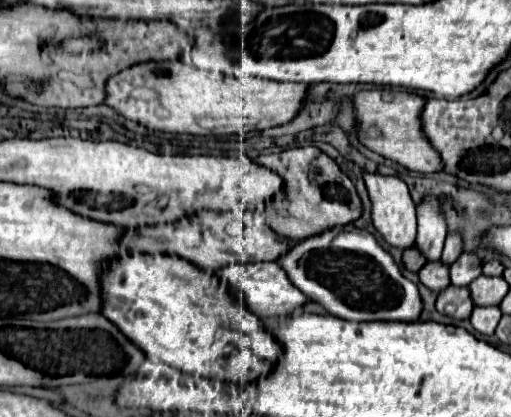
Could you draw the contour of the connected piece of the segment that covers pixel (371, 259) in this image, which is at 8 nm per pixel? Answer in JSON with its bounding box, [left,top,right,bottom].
[278,229,422,321]

